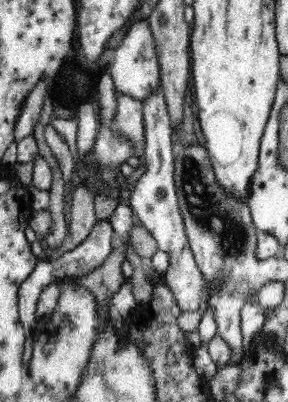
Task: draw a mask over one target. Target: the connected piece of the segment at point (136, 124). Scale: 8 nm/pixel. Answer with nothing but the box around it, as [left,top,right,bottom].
[110,88,146,157]

